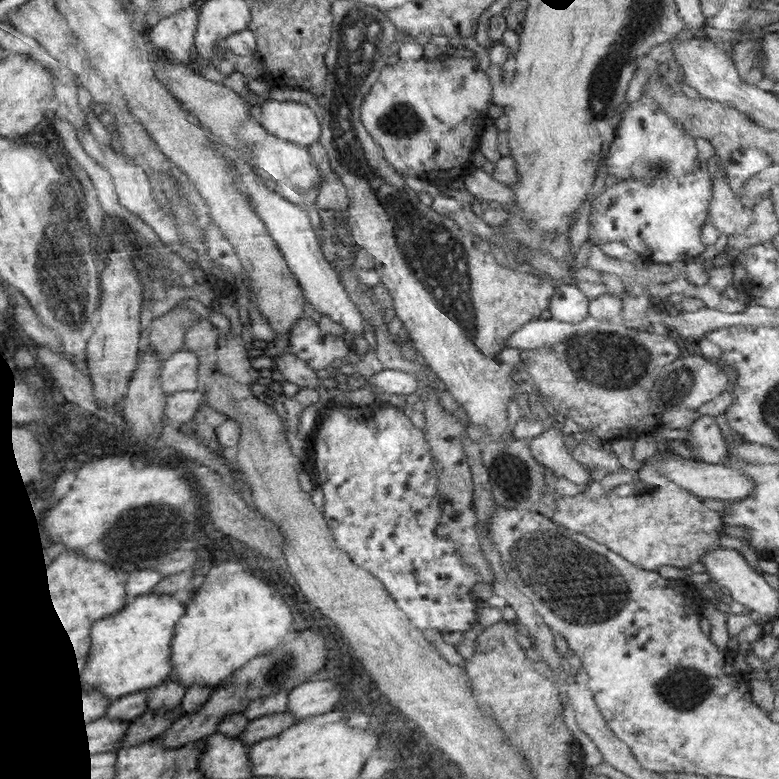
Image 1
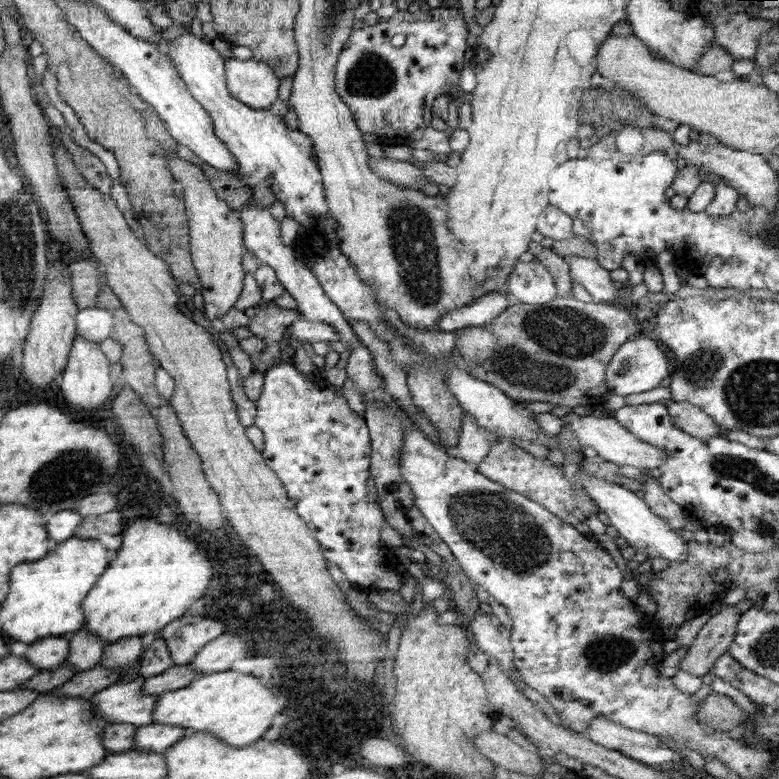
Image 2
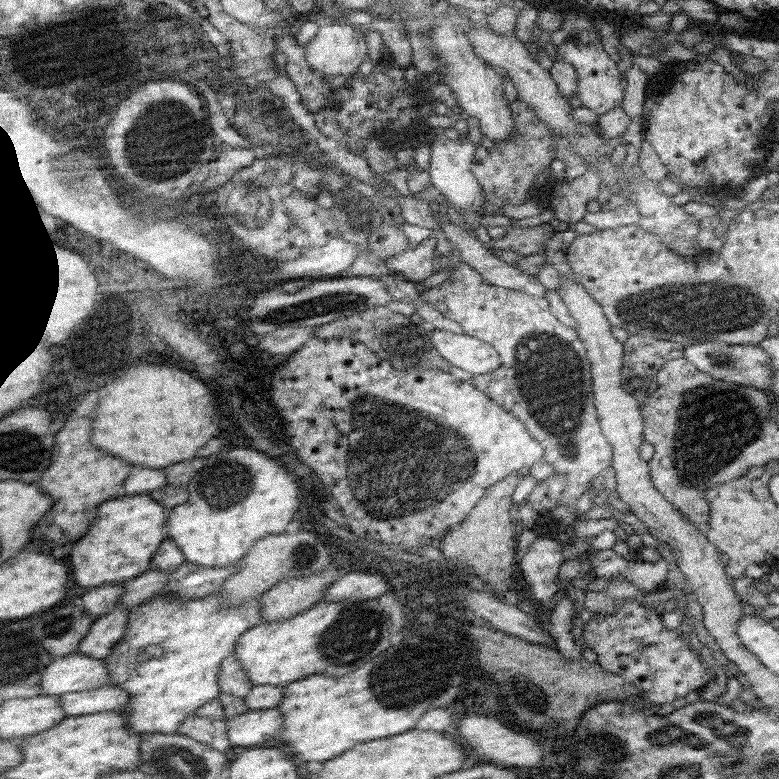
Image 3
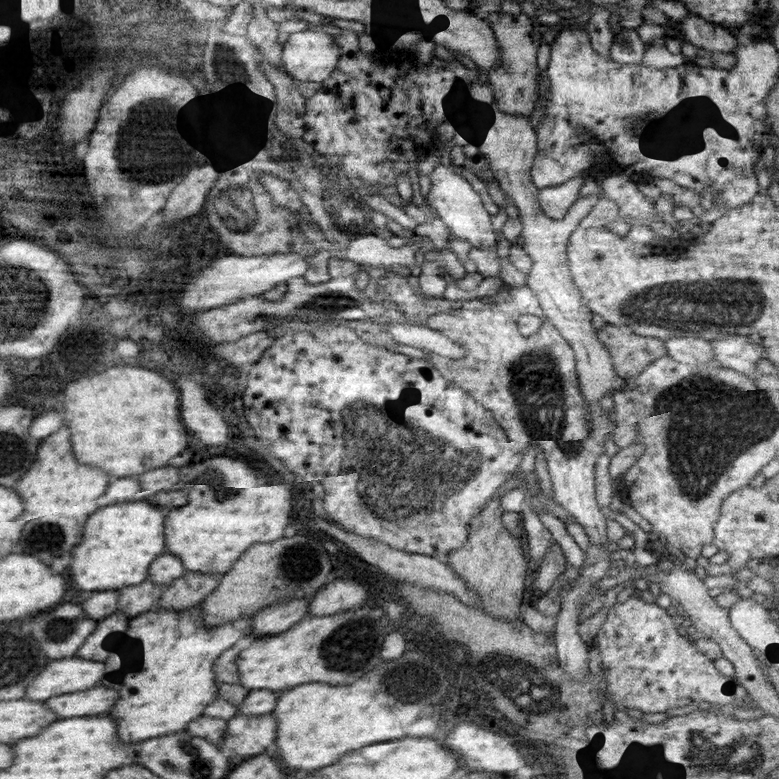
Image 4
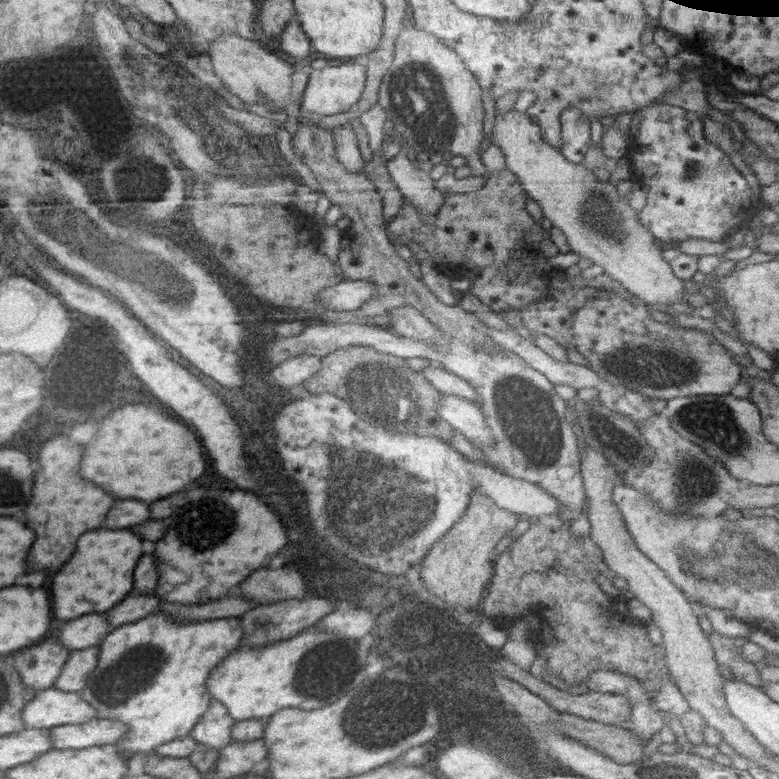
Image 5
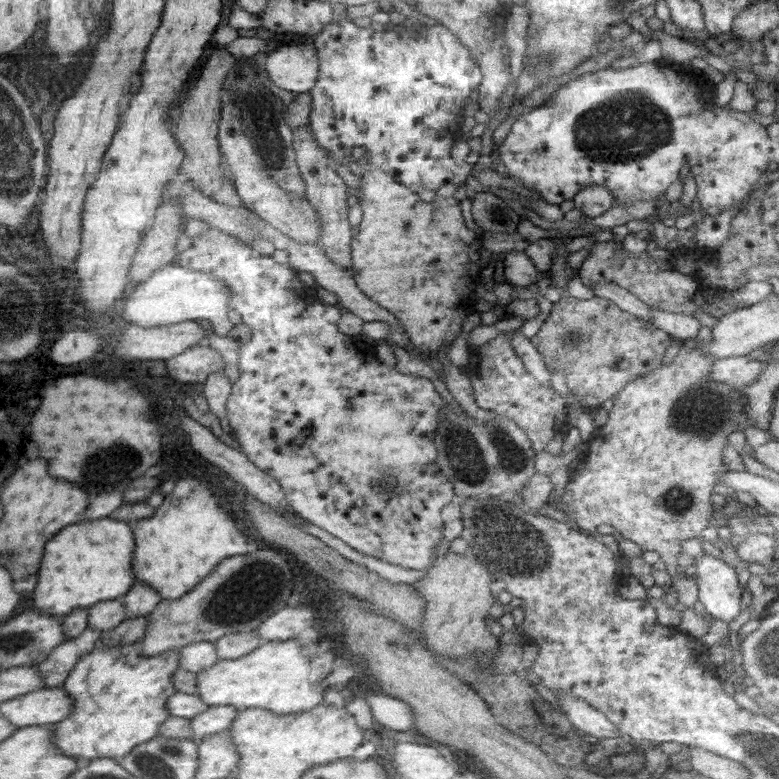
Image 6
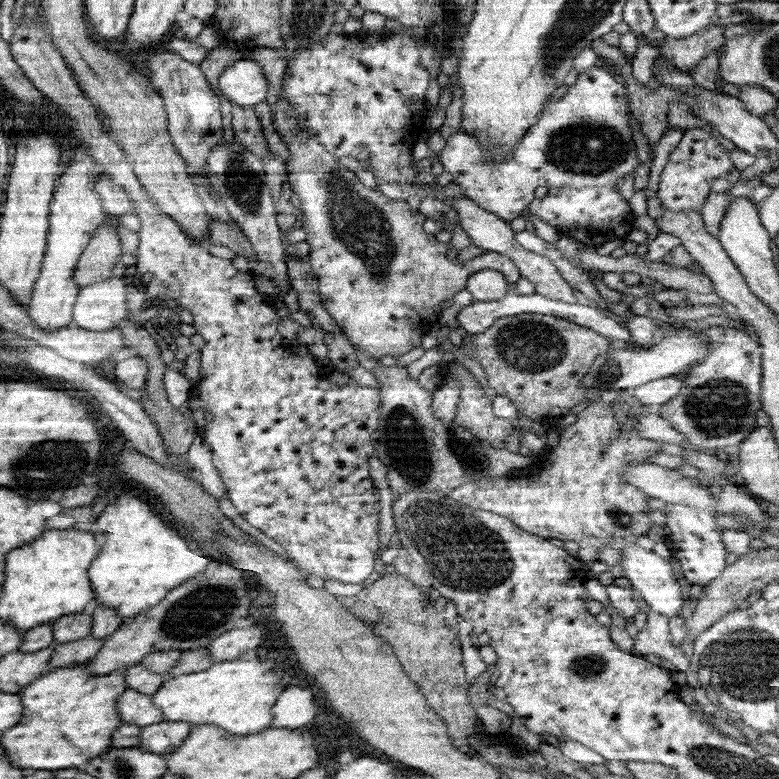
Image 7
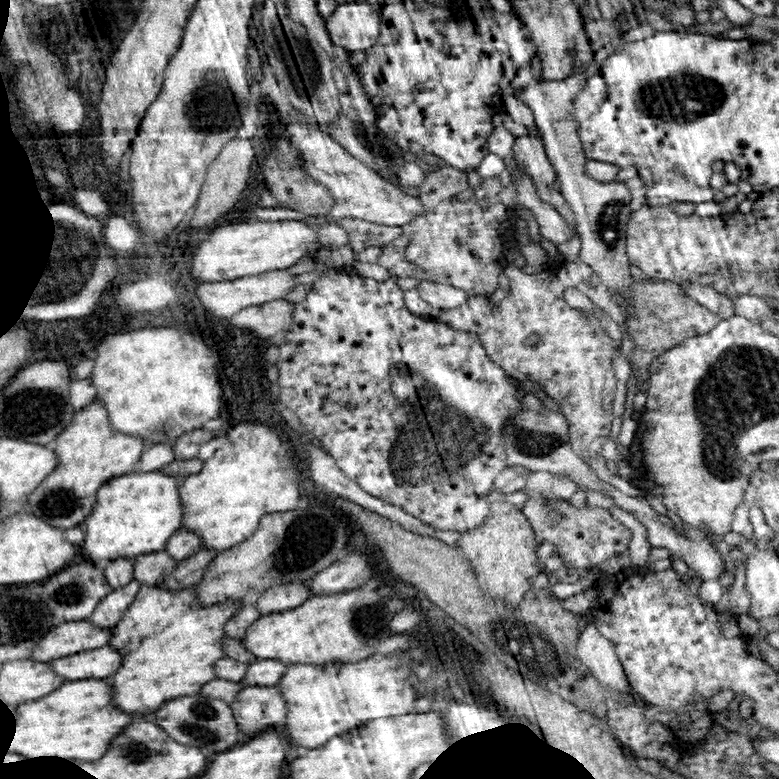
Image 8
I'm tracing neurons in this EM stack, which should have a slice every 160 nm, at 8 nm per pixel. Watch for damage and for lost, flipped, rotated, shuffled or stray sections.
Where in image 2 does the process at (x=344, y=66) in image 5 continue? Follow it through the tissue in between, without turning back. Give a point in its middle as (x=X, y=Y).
(x=252, y=81)

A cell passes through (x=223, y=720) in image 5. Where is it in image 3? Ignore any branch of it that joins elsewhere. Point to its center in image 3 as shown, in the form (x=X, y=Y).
(x=233, y=680)

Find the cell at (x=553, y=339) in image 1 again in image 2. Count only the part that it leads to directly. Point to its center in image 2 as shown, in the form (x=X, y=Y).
(x=489, y=306)

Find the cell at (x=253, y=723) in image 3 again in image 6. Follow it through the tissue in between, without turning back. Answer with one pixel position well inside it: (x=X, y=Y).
(x=218, y=757)

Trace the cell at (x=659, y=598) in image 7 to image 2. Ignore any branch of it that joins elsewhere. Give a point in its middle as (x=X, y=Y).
(x=646, y=532)

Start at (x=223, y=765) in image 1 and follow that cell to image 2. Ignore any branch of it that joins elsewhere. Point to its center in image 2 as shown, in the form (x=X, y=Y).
(x=125, y=703)

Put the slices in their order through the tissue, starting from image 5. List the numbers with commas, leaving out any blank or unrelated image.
5, 3, 4, 8, 6, 7, 1, 2

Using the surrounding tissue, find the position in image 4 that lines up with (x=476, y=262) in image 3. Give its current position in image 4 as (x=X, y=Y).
(x=466, y=264)

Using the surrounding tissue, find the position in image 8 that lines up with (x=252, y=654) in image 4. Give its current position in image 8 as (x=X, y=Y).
(x=276, y=618)

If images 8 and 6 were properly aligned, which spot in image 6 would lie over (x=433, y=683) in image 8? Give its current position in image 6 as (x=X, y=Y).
(x=400, y=717)

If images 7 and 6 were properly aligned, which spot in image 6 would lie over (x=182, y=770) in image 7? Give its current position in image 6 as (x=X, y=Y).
(x=212, y=762)

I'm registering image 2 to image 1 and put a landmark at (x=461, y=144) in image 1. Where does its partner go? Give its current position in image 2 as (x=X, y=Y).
(x=433, y=111)

